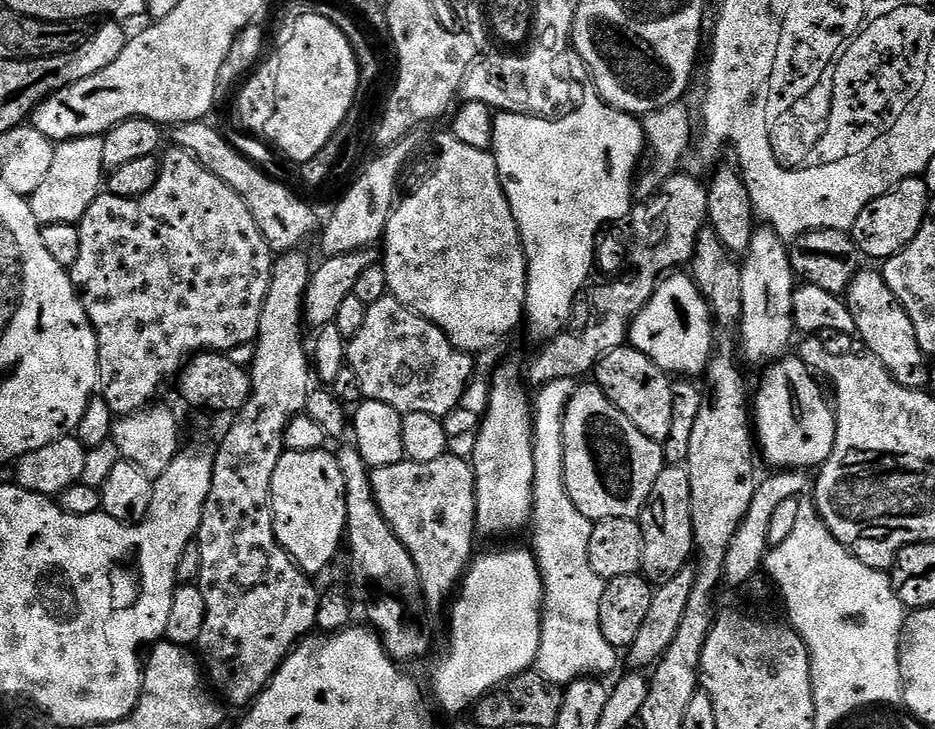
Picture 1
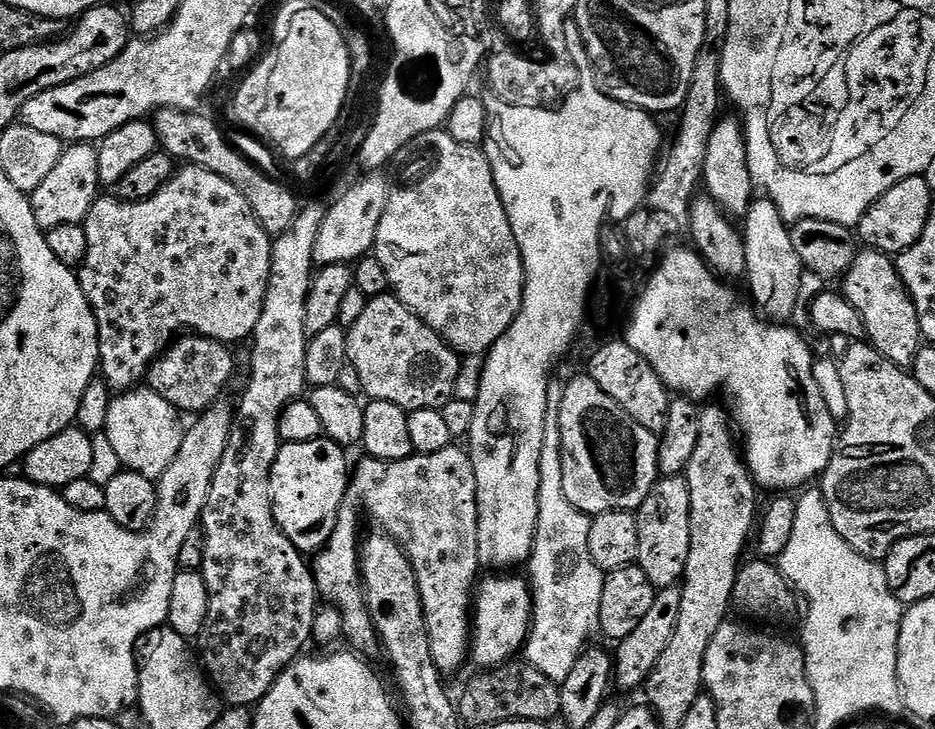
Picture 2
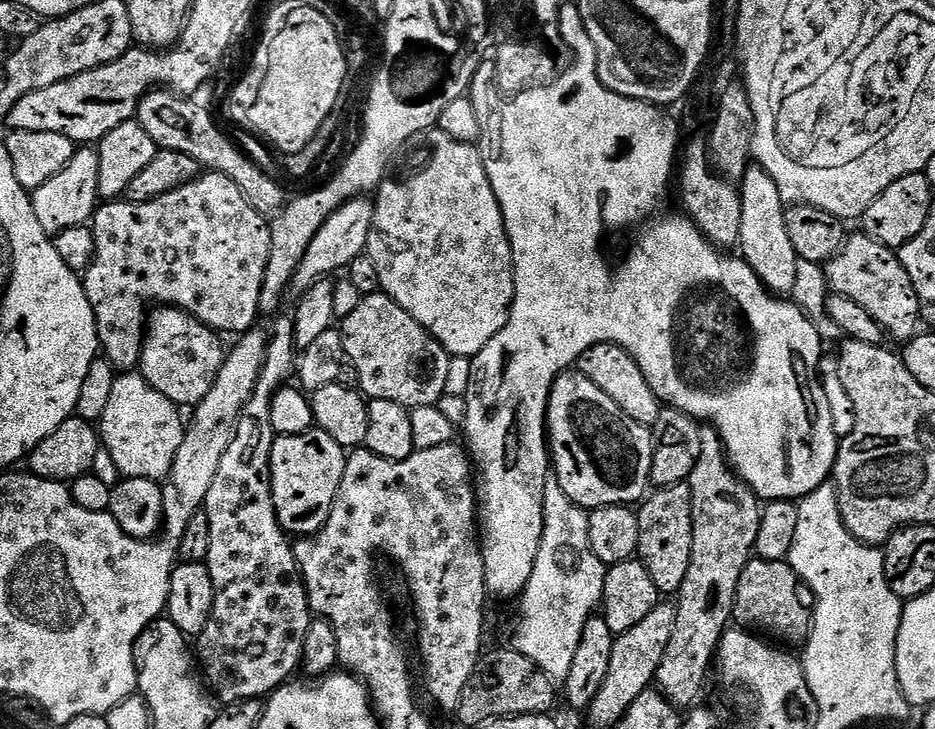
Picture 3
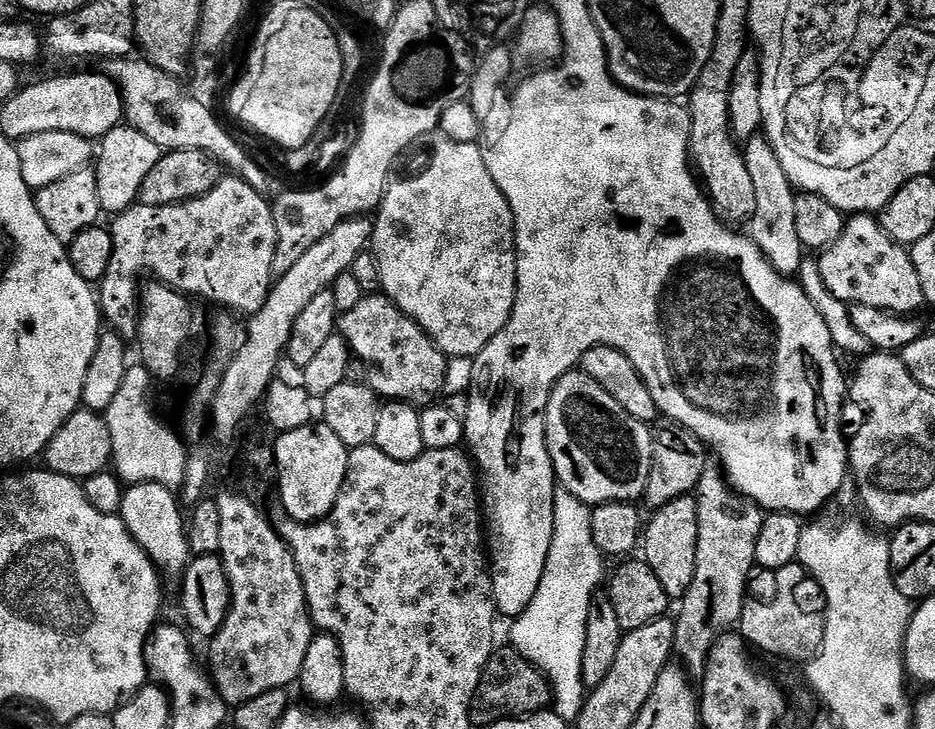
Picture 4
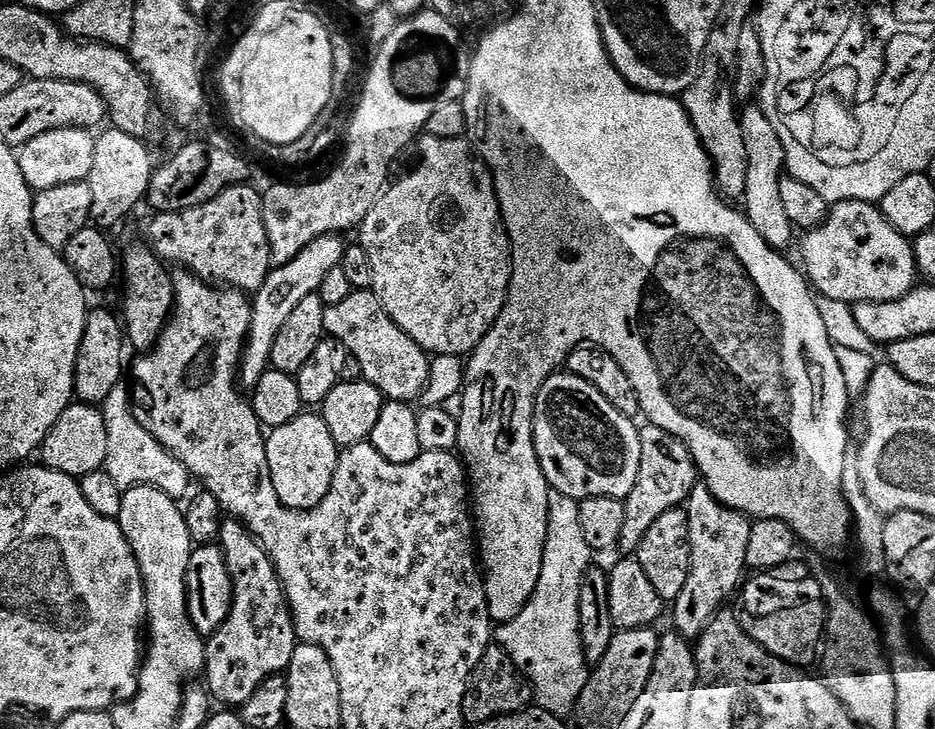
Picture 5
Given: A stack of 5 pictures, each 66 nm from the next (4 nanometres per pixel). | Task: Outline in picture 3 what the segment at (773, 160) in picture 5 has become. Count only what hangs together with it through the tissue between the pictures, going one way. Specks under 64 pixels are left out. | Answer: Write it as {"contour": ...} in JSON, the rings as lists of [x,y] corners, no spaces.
{"contour":[[[750,166],[743,180],[739,181],[738,191],[742,202],[742,234],[738,245],[742,259],[752,267],[754,274],[758,274],[769,292],[781,298],[787,297],[794,290],[798,257],[794,242],[790,242],[786,226],[786,205],[778,194],[778,186],[766,169]]]}

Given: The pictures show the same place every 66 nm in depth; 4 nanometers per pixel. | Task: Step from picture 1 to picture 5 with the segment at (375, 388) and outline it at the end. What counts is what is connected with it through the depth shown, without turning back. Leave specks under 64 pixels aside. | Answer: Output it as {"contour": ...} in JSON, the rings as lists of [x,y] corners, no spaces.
{"contour":[[[353,290],[350,298],[337,304],[327,305],[324,310],[324,331],[331,339],[342,341],[350,356],[358,358],[364,371],[364,379],[378,386],[378,390],[383,392],[388,400],[416,402],[423,397],[432,365],[429,353],[425,352],[422,346],[418,346],[418,342],[414,342],[414,338],[410,338],[406,330],[396,325],[394,318],[390,318],[390,314],[385,310],[383,302],[375,291]]]}

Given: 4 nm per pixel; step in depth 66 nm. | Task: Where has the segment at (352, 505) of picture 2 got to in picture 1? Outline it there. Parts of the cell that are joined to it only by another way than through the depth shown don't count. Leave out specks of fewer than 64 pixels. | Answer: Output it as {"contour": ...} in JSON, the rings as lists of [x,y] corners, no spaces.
{"contour":[[[455,454],[434,458],[434,462],[414,462],[405,458],[394,466],[371,469],[374,498],[394,534],[406,546],[414,566],[418,566],[418,578],[424,603],[429,609],[436,608],[444,599],[457,591],[458,585],[474,558],[472,547],[478,541],[476,531],[476,476],[471,463]]]}

